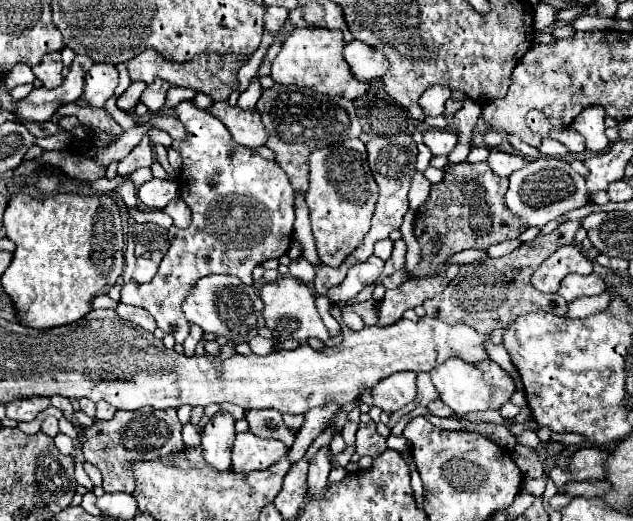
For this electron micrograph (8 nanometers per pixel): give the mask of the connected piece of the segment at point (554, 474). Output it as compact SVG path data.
M589 446L581 448L573 454L571 466L569 468L553 468L549 470L549 476L557 484L557 490L563 492L565 482L569 480L583 480L583 482L593 482L593 480L603 480L605 478L605 462L611 452Z

